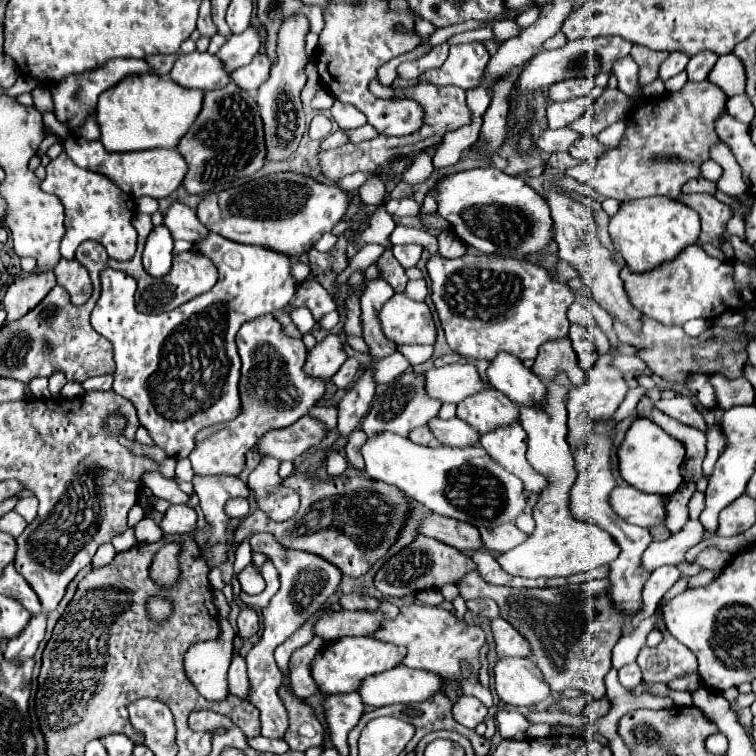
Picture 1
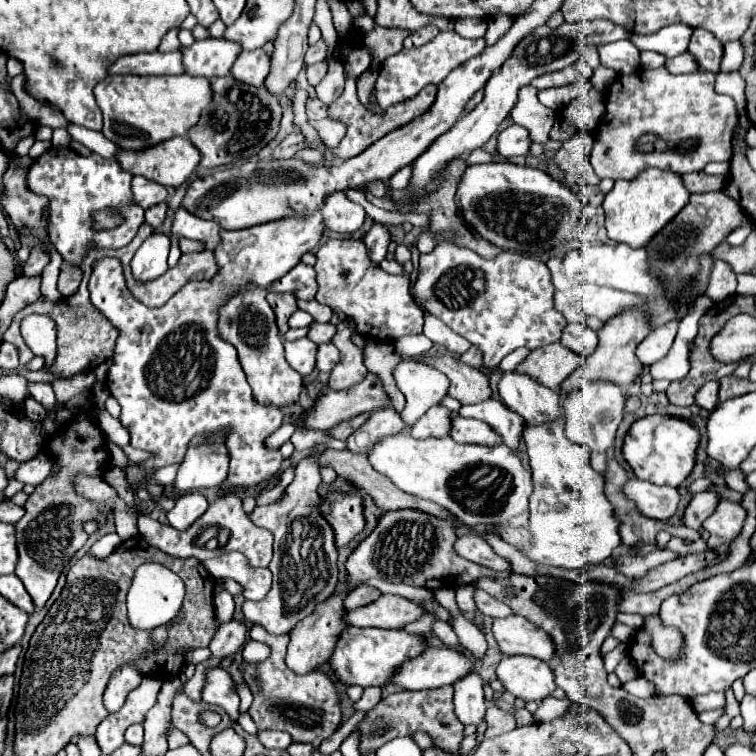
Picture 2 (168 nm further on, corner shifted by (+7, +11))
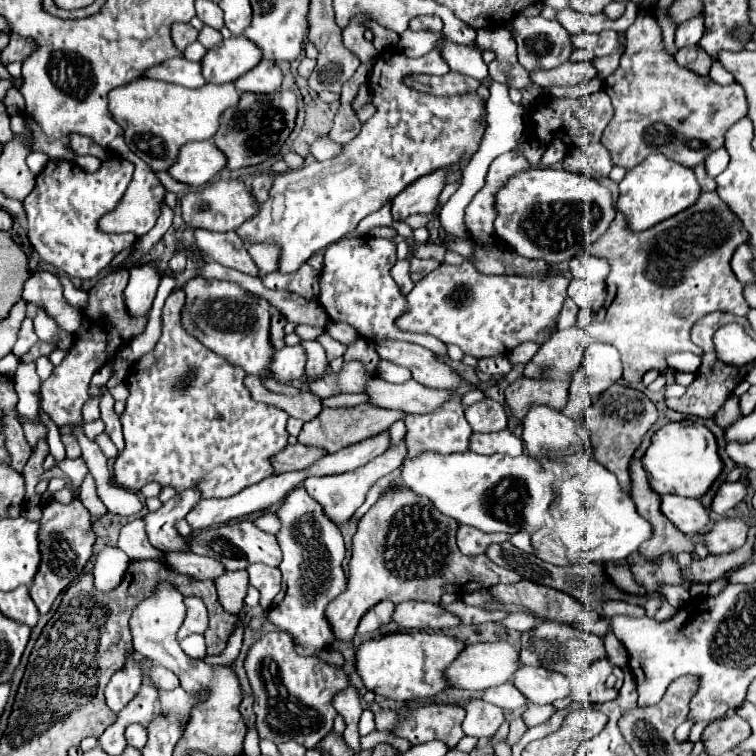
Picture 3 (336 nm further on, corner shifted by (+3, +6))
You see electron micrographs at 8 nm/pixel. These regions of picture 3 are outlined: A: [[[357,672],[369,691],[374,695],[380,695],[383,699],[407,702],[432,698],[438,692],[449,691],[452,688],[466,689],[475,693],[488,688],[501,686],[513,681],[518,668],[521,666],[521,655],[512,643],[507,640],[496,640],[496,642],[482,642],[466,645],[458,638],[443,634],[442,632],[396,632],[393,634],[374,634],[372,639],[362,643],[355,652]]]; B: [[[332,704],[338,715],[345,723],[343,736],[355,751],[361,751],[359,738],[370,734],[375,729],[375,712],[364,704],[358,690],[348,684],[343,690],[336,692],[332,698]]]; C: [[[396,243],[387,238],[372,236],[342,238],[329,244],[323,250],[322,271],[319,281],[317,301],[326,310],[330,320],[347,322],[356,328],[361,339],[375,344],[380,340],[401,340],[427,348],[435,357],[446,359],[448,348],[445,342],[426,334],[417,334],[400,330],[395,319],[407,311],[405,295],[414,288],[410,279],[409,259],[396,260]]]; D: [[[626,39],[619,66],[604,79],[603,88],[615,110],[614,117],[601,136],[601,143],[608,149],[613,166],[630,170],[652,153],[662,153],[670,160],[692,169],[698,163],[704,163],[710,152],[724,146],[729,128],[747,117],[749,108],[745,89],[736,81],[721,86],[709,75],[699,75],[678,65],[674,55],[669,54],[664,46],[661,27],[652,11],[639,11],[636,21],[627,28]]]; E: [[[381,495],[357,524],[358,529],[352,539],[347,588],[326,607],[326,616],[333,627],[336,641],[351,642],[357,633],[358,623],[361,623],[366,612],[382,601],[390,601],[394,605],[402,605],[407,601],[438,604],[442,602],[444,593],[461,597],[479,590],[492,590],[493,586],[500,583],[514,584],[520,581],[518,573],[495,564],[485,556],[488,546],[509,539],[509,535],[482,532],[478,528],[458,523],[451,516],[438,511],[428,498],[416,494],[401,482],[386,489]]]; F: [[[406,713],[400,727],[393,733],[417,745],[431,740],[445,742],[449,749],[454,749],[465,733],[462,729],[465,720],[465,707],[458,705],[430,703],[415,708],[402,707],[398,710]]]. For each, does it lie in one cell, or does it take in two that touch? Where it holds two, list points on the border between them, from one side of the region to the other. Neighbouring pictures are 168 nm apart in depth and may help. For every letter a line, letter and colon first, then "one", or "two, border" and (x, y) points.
A: two, border (466, 645), (459, 656), (446, 669), (446, 676), (452, 687)
B: two, border (366, 706), (361, 712), (358, 721), (358, 732), (361, 735)
C: two, border (397, 260), (390, 269), (390, 275), (404, 295)
D: one
E: two, border (459, 523), (455, 532), (456, 545), (469, 555), (484, 554)
F: one

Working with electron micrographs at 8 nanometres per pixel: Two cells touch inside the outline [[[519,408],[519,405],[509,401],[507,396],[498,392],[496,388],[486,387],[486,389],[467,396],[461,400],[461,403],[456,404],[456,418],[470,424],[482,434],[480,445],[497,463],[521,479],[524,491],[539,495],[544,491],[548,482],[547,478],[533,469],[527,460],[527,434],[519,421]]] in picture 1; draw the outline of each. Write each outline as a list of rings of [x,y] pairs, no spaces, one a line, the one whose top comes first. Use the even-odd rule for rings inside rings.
[[[486,387],[456,404],[456,418],[470,424],[484,435],[492,432],[494,428],[519,421],[519,408],[519,405],[509,401],[496,388]]]
[[[520,421],[485,433],[480,438],[480,445],[497,463],[521,479],[524,491],[538,495],[544,491],[547,478],[533,469],[527,460],[527,434]]]

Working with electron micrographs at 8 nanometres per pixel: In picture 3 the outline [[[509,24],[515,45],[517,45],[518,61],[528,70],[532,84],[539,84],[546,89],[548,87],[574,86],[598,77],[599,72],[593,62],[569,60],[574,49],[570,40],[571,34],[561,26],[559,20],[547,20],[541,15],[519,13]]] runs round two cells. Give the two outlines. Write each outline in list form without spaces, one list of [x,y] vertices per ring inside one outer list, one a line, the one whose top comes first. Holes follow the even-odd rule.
[[[519,13],[509,22],[517,45],[518,61],[528,70],[552,69],[569,60],[574,47],[569,31],[566,31],[557,19],[547,20],[541,15],[524,15]]]
[[[568,60],[552,69],[530,71],[529,76],[532,84],[539,84],[546,89],[548,87],[574,86],[590,81],[598,77],[598,74],[597,67],[593,62]]]

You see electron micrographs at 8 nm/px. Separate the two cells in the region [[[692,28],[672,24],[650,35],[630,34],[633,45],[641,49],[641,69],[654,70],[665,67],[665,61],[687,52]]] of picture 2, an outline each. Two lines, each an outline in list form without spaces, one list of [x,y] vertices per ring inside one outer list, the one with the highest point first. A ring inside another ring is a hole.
[[[676,23],[650,35],[630,34],[629,39],[641,51],[660,53],[668,60],[687,52],[692,32],[688,25]]]
[[[641,51],[641,69],[654,70],[665,67],[666,60],[660,53]]]

